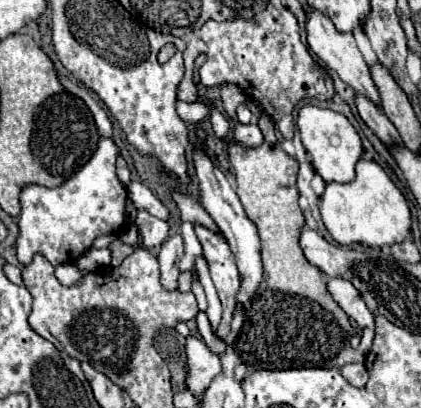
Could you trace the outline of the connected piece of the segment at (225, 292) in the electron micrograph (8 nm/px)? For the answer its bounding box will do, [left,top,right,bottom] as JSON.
[194,225,240,339]

